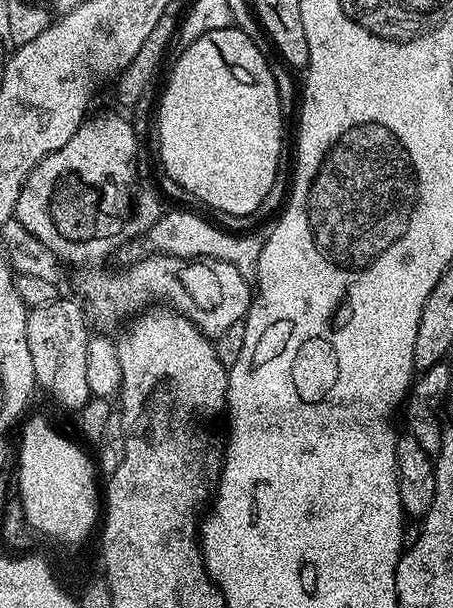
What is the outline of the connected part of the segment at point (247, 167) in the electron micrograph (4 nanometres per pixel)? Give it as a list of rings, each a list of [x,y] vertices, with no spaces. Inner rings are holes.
[[[237,27],[211,30],[176,57],[157,108],[157,144],[161,147],[164,175],[179,182],[193,200],[214,208],[217,214],[243,216],[256,212],[283,164],[279,90],[265,57],[266,53]]]

